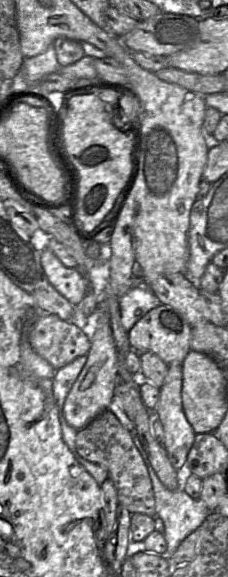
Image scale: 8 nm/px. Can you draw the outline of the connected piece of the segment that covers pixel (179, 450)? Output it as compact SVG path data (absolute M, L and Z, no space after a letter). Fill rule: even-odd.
M182 364L168 365L167 375L160 387L158 404L154 411L164 430L164 448L172 466L187 474L185 463L196 433L186 418L182 404Z

